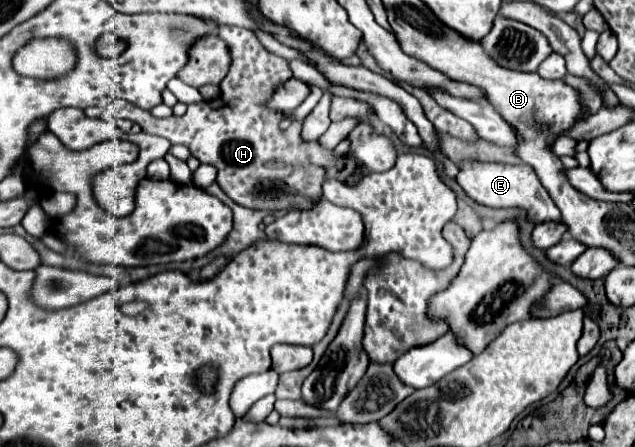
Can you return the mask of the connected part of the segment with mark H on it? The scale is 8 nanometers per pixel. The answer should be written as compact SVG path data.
M220 26L218 36L228 44L228 48L232 52L232 66L230 66L228 76L224 78L222 94L216 100L210 100L204 104L190 104L186 114L180 118L174 118L174 116L172 118L154 118L150 112L140 110L126 100L114 100L110 104L112 116L128 118L128 120L136 122L148 134L164 136L172 144L188 146L192 156L196 156L200 162L216 166L216 170L218 170L216 182L234 202L254 208L254 210L288 210L292 206L296 206L296 208L312 206L316 202L316 198L320 198L320 194L322 194L324 180L336 178L344 184L356 184L362 176L368 174L368 170L352 156L336 158L332 154L332 150L324 150L318 142L304 142L300 138L302 122L294 122L288 130L278 128L278 122L282 116L278 112L272 112L264 104L270 98L270 94L274 92L274 88L282 80L288 80L292 76L290 66L284 58L264 50L264 46L260 46L260 40L256 38L256 34L252 34L250 30L236 28L236 26Z

